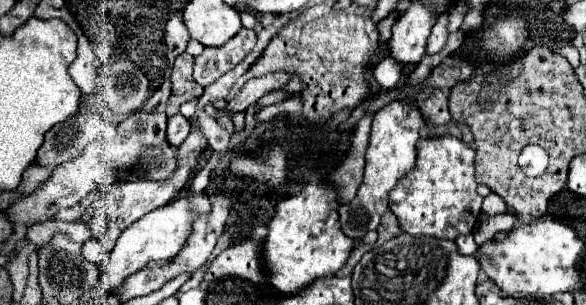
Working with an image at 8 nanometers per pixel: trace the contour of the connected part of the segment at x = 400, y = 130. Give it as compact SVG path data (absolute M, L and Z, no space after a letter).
M393 100L375 112L371 136L369 136L369 146L367 146L367 154L365 154L363 182L361 182L355 198L349 204L339 206L339 210L337 210L339 220L341 220L341 228L345 234L349 234L349 238L359 240L369 230L377 230L381 218L389 210L391 188L415 164L415 158L417 158L415 144L419 140L421 128L425 128L425 122L421 120L421 112L415 106L407 106L401 100Z

